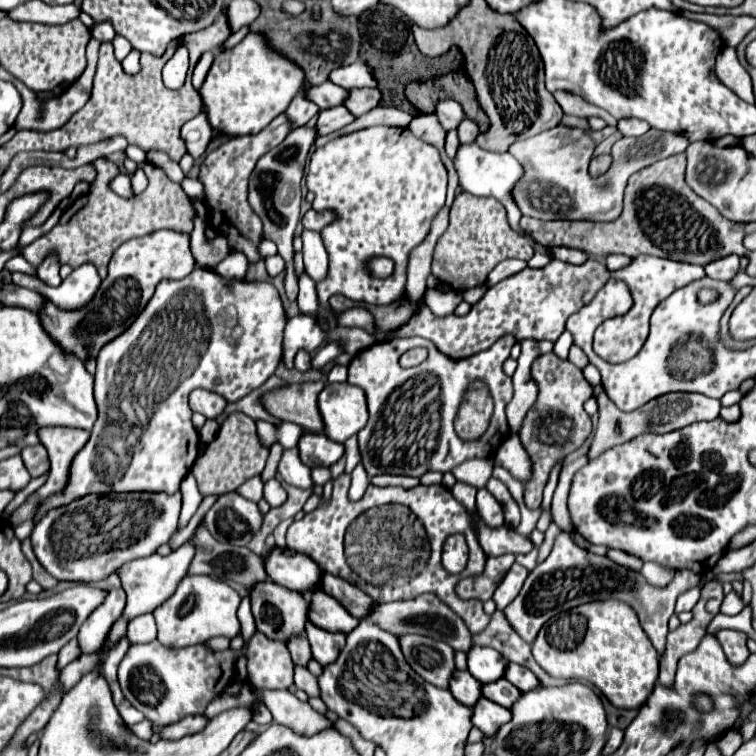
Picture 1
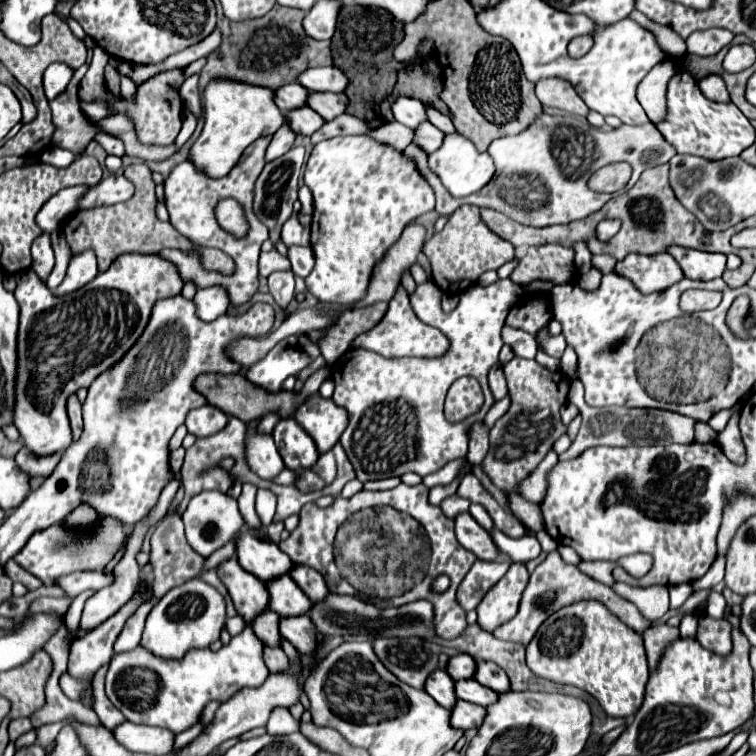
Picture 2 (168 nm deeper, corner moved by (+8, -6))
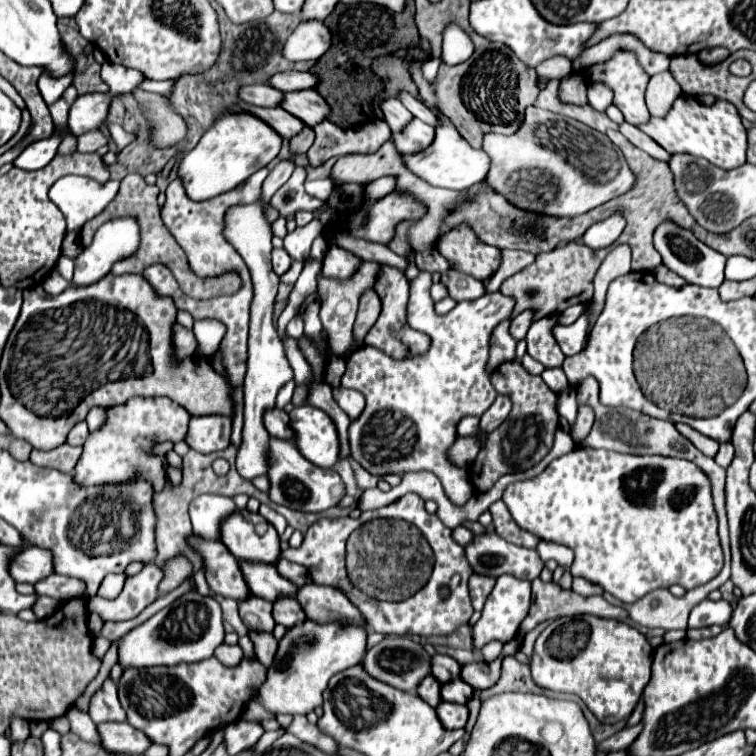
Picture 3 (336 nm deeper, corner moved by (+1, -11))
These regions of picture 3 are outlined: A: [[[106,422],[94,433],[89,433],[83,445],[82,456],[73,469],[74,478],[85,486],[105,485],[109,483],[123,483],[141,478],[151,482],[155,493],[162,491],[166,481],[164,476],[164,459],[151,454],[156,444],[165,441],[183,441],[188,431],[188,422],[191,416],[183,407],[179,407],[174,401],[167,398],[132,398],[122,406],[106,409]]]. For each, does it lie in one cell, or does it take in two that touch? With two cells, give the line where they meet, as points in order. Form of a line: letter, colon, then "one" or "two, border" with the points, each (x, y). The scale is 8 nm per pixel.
A: one

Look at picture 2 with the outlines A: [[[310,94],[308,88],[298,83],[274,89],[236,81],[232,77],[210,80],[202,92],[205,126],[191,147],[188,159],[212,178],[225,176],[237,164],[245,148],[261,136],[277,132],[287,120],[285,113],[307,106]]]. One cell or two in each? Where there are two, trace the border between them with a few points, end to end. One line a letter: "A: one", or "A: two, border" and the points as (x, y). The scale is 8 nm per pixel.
A: two, border (276, 89), (274, 103), (284, 113)

